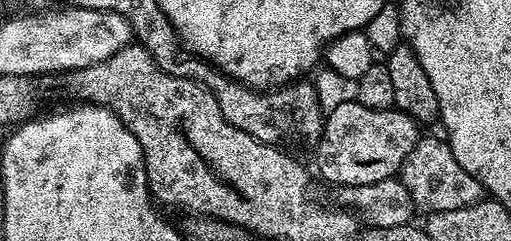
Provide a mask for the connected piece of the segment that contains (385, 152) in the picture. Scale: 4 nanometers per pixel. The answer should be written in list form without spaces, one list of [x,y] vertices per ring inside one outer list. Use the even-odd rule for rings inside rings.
[[[353,99],[337,106],[337,110],[326,113],[323,121],[323,134],[319,138],[319,172],[334,186],[352,184],[372,184],[390,180],[402,169],[405,158],[413,151],[421,139],[420,125],[411,116],[395,108],[370,108],[361,106]]]

